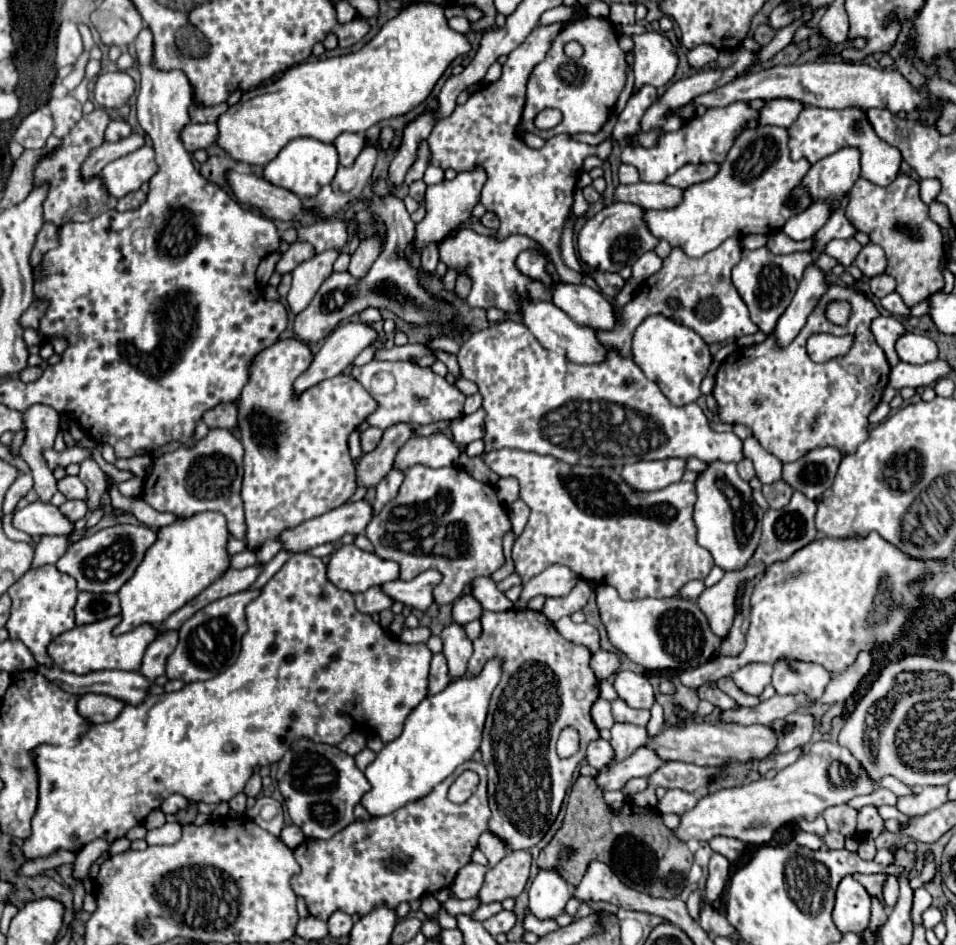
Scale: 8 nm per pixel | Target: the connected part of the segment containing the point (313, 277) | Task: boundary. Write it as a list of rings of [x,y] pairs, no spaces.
[[[330,249],[330,251],[314,255],[310,261],[304,261],[294,269],[292,287],[286,297],[288,307],[294,313],[300,313],[304,307],[308,307],[308,303],[312,301],[312,297],[316,295],[324,279],[332,273],[332,265],[336,257],[338,257],[338,251]]]

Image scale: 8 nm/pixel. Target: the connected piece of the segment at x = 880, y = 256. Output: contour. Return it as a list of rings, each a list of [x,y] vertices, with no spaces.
[[[868,243],[868,245],[862,247],[862,251],[858,253],[854,265],[856,265],[866,277],[882,275],[884,269],[886,269],[886,255],[884,255],[884,249],[878,247],[876,243]]]

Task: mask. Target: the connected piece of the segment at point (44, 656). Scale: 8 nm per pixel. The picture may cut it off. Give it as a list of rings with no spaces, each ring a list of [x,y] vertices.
[[[44,565],[40,569],[28,571],[20,581],[16,581],[8,589],[8,595],[12,599],[10,619],[6,623],[10,639],[22,641],[32,651],[38,665],[54,667],[54,663],[48,655],[48,645],[58,635],[76,627],[76,623],[74,623],[74,605],[76,605],[76,597],[78,597],[76,581],[70,575],[56,571],[54,565]]]

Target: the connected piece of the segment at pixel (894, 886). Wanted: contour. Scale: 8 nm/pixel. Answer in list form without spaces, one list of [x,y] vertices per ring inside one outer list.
[[[890,877],[888,883],[886,883],[886,887],[884,887],[884,899],[886,899],[886,903],[896,903],[898,893],[900,893],[900,889],[898,889],[898,879]]]

